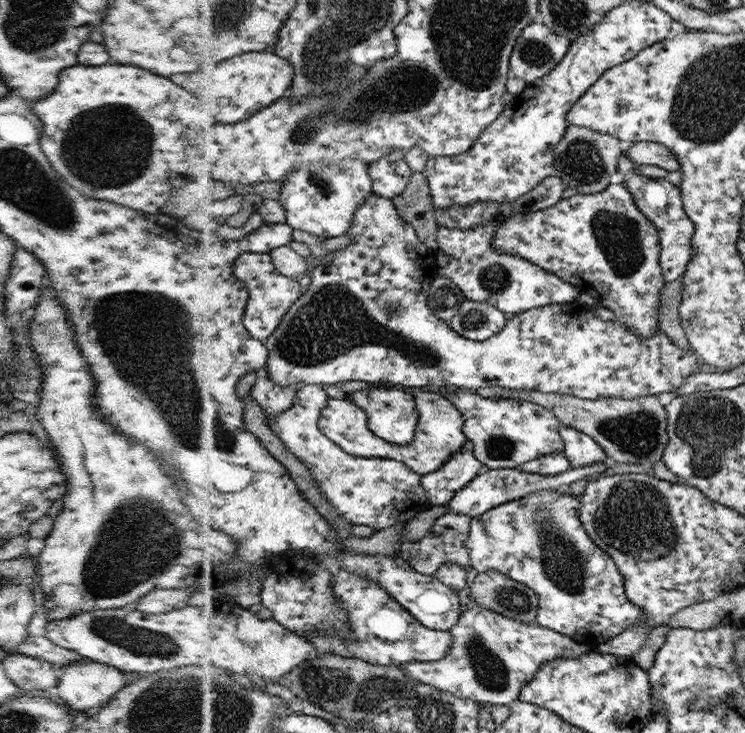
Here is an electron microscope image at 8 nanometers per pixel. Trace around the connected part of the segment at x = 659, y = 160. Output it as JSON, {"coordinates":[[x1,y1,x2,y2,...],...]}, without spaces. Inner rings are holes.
{"coordinates":[[654,142,626,145,624,154,636,166,652,165,668,172,679,172,682,168,682,164,678,163,678,157,674,156,674,150,666,149,666,146]]}

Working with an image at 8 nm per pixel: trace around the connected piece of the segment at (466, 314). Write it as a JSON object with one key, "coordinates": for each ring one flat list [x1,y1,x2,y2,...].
{"coordinates":[[465,299,452,317,451,326,468,340,482,342,497,335,509,319,510,316,494,305]]}

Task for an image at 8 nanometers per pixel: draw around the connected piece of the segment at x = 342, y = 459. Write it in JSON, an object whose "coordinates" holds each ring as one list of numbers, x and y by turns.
{"coordinates":[[306,385,300,388,292,409,280,413,278,417,270,417,269,424,288,448,308,464,318,484,345,520,381,531,395,524,410,522,418,514,432,510,435,504,425,489,424,475,414,472,408,464,399,460,354,456,321,429,322,413,329,399,326,386]]}

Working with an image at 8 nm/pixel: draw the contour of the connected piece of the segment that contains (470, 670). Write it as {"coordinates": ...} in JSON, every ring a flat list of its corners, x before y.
{"coordinates":[[476,602,461,613,457,625,449,632,453,635,453,647,446,659,425,664,408,663,402,666,405,672,410,672,412,679,437,687,442,692,493,705,509,705,516,701,526,684,549,660,575,658,592,650,564,633,537,624,526,625]]}

